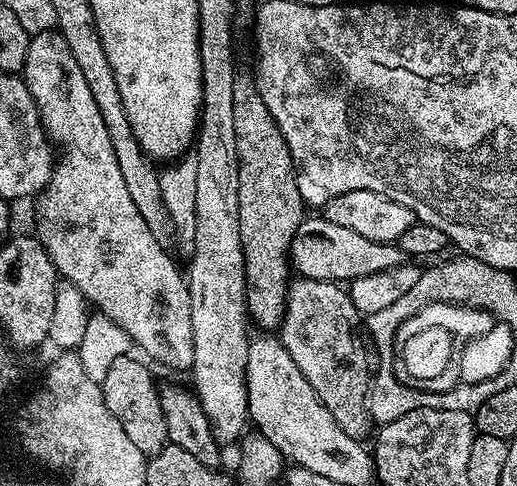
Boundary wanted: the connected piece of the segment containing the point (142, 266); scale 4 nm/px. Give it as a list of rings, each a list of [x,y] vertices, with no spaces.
[[[52,29],[31,35],[21,78],[37,105],[47,138],[57,148],[57,162],[51,168],[49,181],[37,196],[39,242],[49,253],[60,276],[75,285],[98,314],[121,325],[132,344],[140,347],[148,360],[156,359],[167,367],[186,372],[193,363],[193,325],[184,272],[179,272],[170,253],[159,244],[162,243],[160,236],[145,225],[145,217],[137,210],[137,204],[125,186],[125,177],[121,177],[121,165],[117,163],[105,117],[101,117],[101,109],[97,109],[97,101],[93,101],[93,89],[85,82],[85,73],[81,73],[81,65],[77,65],[77,57],[73,57],[61,32]]]

